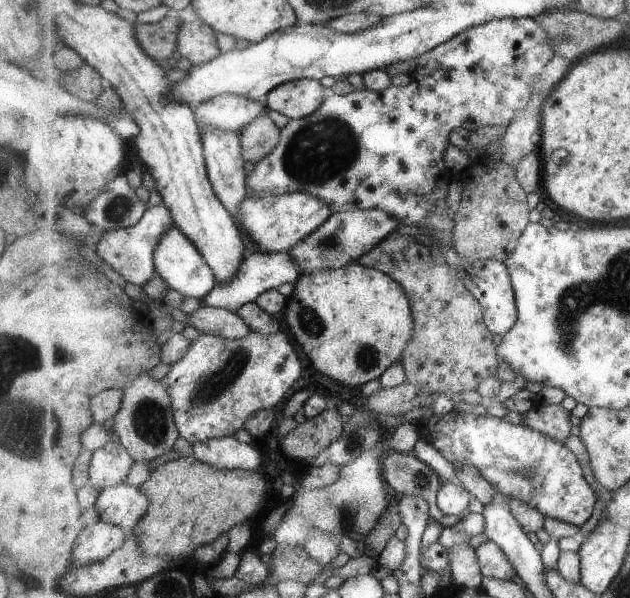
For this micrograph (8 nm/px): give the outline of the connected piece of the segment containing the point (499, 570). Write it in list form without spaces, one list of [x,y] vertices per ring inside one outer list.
[[[486,541],[478,546],[476,553],[482,568],[482,575],[490,579],[512,580],[518,575],[508,554],[496,542]]]

